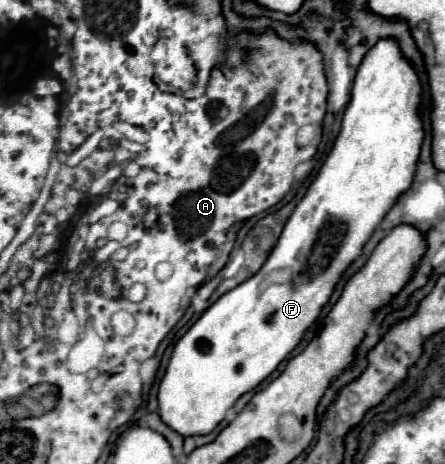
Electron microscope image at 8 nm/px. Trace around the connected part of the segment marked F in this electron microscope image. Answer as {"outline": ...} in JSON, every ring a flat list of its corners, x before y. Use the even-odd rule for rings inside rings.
{"outline":[[380,38,376,46,368,50,356,72,352,98,328,158,310,184,306,196,288,218,282,236,264,266,252,278,220,296,176,342,158,388,158,414,168,428,184,438,210,434,224,420,224,414,234,406,234,402,268,378,302,342,306,330,318,320,324,304,330,300,342,274,360,256,364,244,380,226,388,210,412,186,424,142,420,100,420,78,412,64,404,58,398,40]]}

